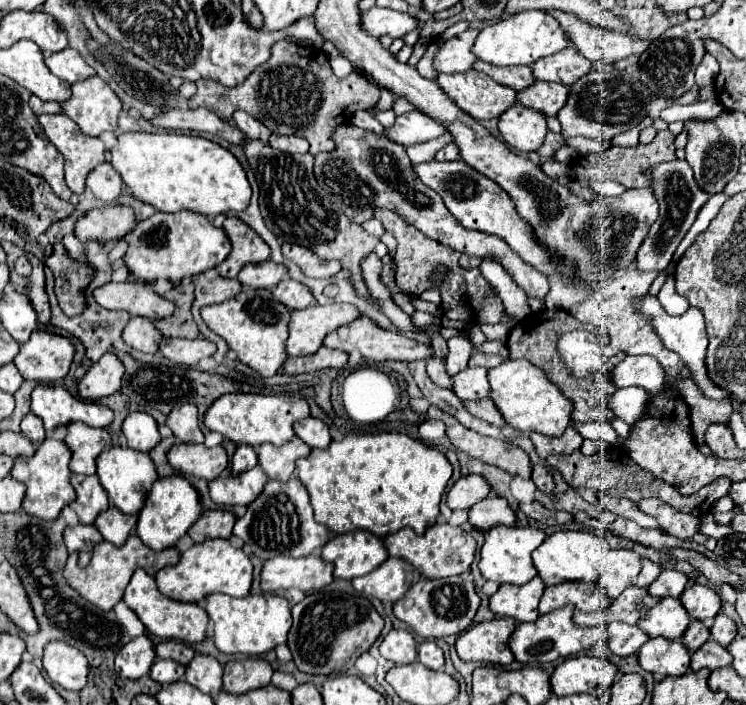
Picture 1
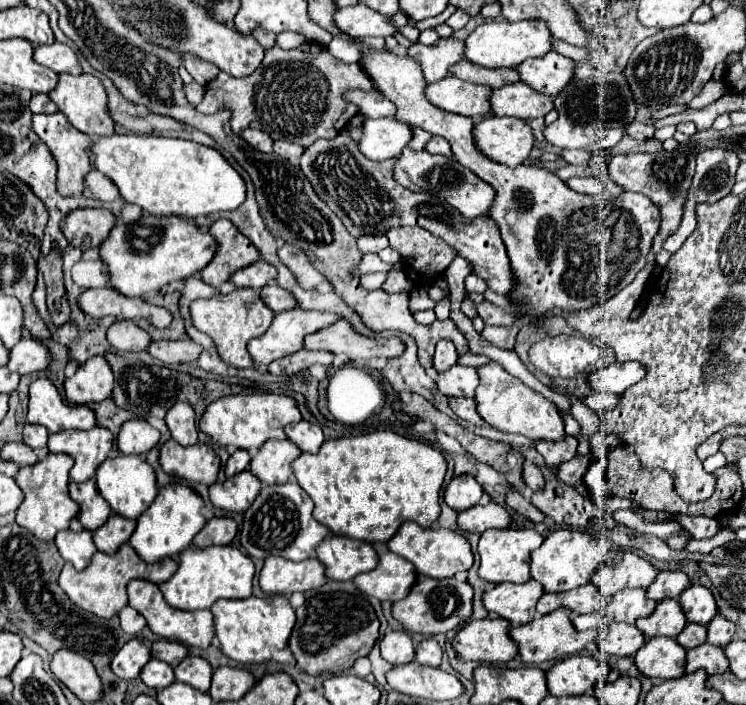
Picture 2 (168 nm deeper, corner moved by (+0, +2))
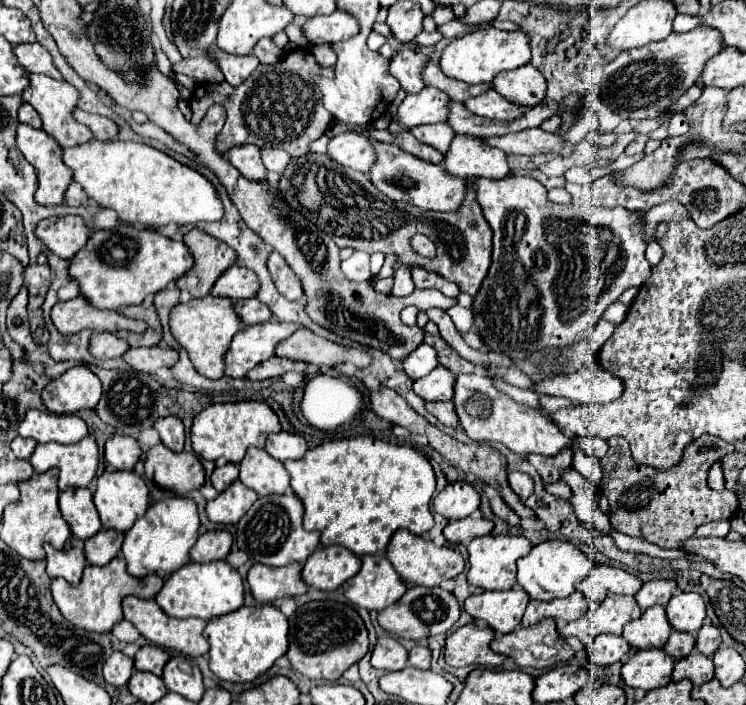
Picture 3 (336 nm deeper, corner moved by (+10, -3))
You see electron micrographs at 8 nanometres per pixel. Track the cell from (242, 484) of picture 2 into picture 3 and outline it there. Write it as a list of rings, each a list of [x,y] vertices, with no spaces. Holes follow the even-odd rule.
[[[235,480],[215,500],[207,502],[207,516],[215,524],[237,524],[255,500],[257,494],[245,488],[239,480]]]

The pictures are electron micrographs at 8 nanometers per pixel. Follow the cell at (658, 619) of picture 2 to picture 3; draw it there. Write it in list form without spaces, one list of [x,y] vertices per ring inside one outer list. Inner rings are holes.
[[[653,606],[641,614],[641,618],[625,624],[623,638],[637,650],[663,648],[671,634],[671,624],[667,622],[665,608]]]

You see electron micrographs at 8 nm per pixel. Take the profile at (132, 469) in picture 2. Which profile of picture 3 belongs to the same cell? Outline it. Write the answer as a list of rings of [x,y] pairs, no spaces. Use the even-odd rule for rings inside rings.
[[[103,472],[97,478],[97,488],[93,496],[95,508],[99,512],[103,528],[117,532],[127,532],[137,518],[141,518],[149,508],[149,488],[135,472]]]

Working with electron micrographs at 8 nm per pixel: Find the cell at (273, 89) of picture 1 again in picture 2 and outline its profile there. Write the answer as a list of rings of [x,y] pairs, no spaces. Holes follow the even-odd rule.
[[[303,43],[297,49],[281,49],[279,45],[265,51],[263,63],[255,73],[237,79],[227,73],[219,73],[205,87],[205,97],[197,105],[199,113],[231,111],[231,129],[239,133],[245,127],[267,131],[273,139],[291,139],[303,147],[309,147],[317,139],[333,139],[347,125],[345,113],[349,109],[349,121],[359,113],[357,105],[349,103],[343,95],[349,89],[371,91],[373,83],[359,63],[345,65],[337,61],[319,43]]]

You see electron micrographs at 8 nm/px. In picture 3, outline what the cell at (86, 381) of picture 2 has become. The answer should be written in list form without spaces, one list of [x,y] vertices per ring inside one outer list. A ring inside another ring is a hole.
[[[83,364],[69,368],[65,374],[51,380],[41,392],[43,404],[53,414],[73,414],[85,408],[95,408],[99,398],[101,382]]]

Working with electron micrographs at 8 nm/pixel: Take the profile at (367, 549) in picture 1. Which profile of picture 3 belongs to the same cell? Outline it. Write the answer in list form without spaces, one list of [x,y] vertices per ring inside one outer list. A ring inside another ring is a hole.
[[[329,546],[329,548],[317,548],[305,562],[301,570],[301,580],[315,590],[333,592],[337,590],[345,580],[355,576],[359,572],[361,560],[353,556],[347,548],[341,546]]]

